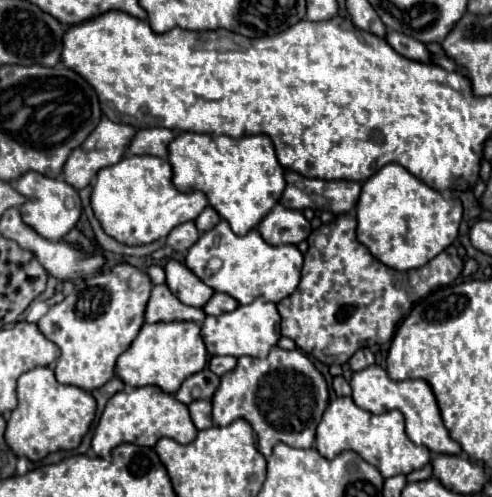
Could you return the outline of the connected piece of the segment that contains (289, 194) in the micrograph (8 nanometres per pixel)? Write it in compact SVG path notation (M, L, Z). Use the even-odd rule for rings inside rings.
M286 171L286 189L280 197L280 205L296 211L320 209L338 215L354 209L358 195L360 183L356 181L308 179L300 173Z

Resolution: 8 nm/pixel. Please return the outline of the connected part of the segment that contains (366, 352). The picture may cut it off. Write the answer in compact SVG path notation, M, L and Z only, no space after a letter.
M358 349L358 353L354 353L348 363L350 363L352 371L360 371L360 369L364 369L364 367L374 363L374 355L372 355L370 349Z

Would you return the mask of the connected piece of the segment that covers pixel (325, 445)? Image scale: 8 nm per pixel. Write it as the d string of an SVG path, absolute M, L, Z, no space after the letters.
M336 397L328 403L316 429L316 449L326 459L334 459L340 451L352 449L364 461L374 465L382 473L382 477L394 477L400 473L406 475L414 469L424 467L430 461L430 451L426 447L414 445L404 433L404 417L400 411L372 415L360 409L350 397Z

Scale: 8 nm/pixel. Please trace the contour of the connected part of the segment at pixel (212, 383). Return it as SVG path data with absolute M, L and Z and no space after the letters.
M204 367L202 371L190 375L180 385L180 389L174 393L174 397L178 397L178 401L182 401L184 405L188 405L196 399L212 399L218 383L220 383L218 375L214 375L208 367Z

